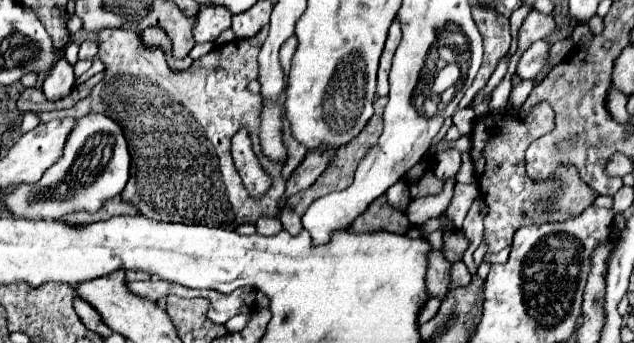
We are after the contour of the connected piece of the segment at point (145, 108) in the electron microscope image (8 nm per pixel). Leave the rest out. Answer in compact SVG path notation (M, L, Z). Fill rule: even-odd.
M268 27L250 39L236 39L232 43L214 47L208 55L196 59L186 71L172 71L160 47L150 49L144 45L142 37L132 31L102 29L98 33L98 59L102 59L106 67L104 79L74 107L62 111L38 112L38 116L44 123L58 117L80 119L90 111L98 111L110 119L116 119L116 123L120 123L124 129L132 155L130 179L122 191L122 199L136 203L136 207L148 219L166 223L204 223L206 227L236 229L240 223L256 223L262 215L278 217L278 201L286 183L280 175L283 165L270 161L262 153L258 137L262 99L260 95L252 95L248 91L248 83L258 79L258 53L266 35ZM242 127L248 129L253 150L264 171L272 177L272 185L262 195L262 199L248 195L230 155L230 141Z

